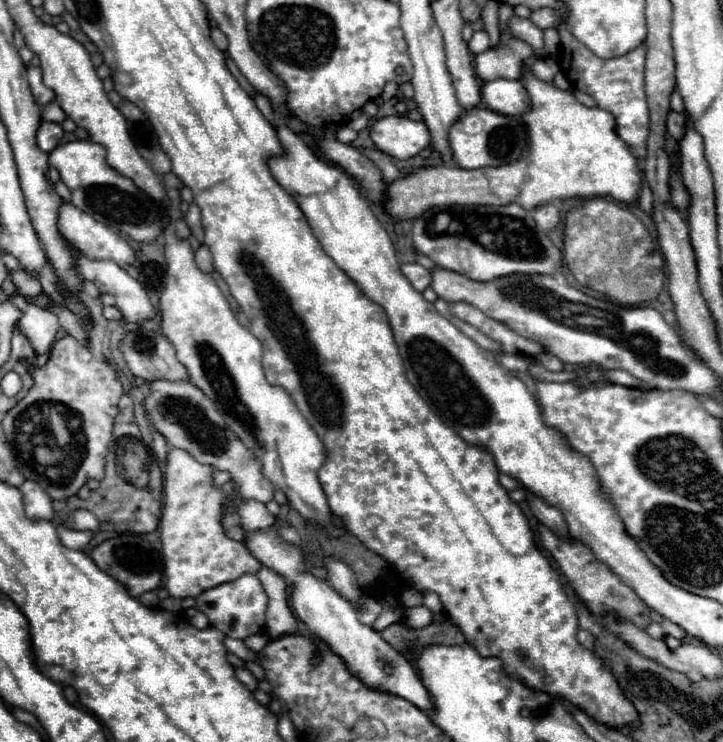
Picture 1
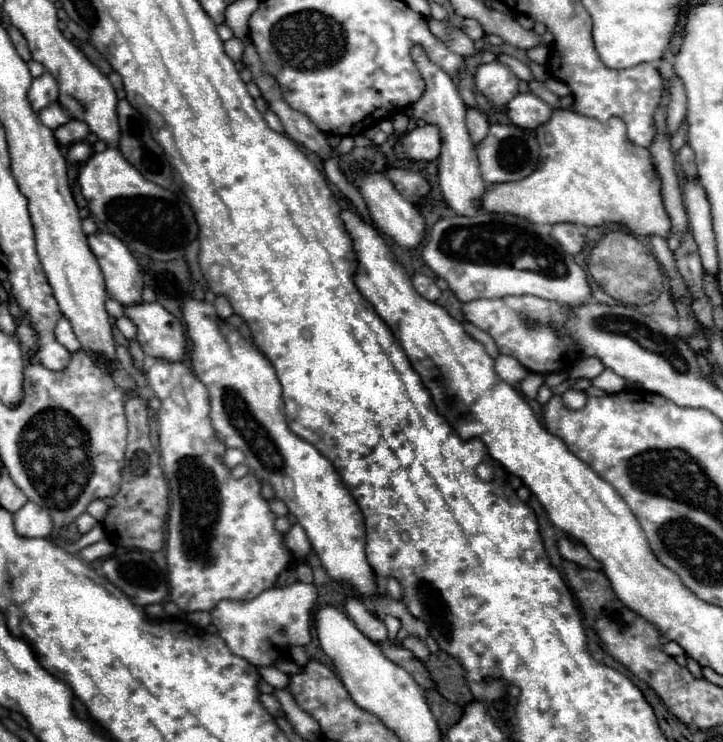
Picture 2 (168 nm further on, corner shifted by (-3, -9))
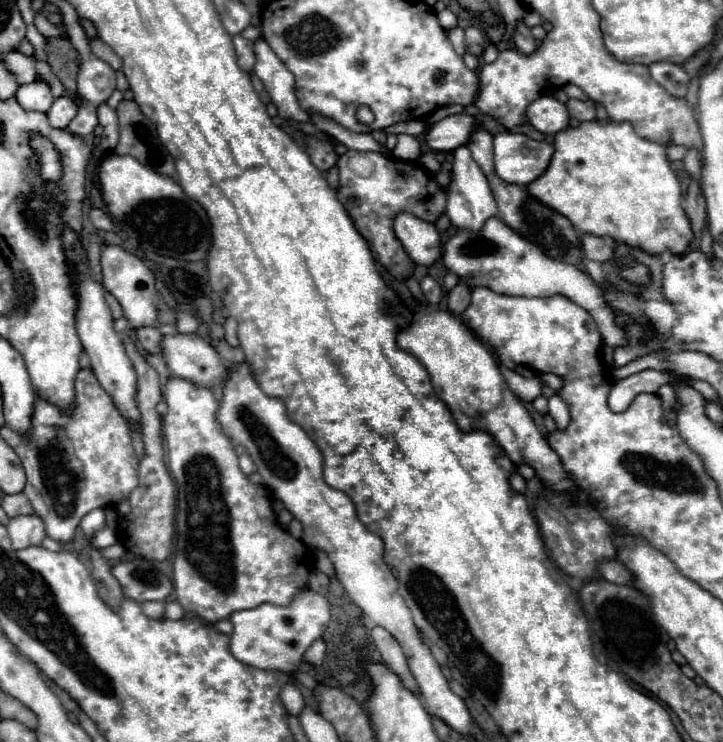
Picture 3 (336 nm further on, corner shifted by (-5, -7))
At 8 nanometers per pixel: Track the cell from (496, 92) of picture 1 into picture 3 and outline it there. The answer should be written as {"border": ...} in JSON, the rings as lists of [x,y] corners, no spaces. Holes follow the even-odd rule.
{"border":[[[542,94],[526,108],[526,120],[542,134],[556,134],[568,126],[568,110],[554,96]]]}

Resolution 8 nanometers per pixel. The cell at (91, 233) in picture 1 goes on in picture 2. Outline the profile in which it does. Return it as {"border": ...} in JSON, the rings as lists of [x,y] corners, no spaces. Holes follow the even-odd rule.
{"border":[[[110,232],[88,236],[88,244],[102,268],[108,294],[122,306],[140,304],[144,280],[140,266],[126,244]]]}

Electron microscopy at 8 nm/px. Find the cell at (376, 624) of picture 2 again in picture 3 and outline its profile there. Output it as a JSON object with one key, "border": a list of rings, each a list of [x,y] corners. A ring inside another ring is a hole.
{"border":[[[374,626],[370,630],[370,638],[376,646],[376,650],[380,652],[384,664],[388,668],[392,668],[404,682],[406,688],[410,688],[412,692],[418,694],[418,686],[416,686],[416,680],[412,678],[410,670],[408,670],[408,662],[406,662],[406,656],[402,652],[402,646],[396,642],[396,638],[392,638],[392,634],[388,634],[388,630],[380,628],[380,626]]]}

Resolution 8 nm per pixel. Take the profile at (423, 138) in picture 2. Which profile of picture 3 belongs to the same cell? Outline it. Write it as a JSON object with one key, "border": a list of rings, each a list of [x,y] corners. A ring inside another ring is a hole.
{"border":[[[468,114],[446,116],[428,130],[426,144],[428,148],[438,150],[438,152],[452,152],[454,148],[468,142],[468,136],[472,134],[474,126],[476,122]]]}

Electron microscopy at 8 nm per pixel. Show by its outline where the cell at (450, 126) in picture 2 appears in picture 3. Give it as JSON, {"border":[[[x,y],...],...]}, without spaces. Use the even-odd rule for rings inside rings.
{"border":[[[458,146],[454,150],[454,160],[452,160],[452,170],[450,170],[450,186],[448,186],[448,204],[446,204],[446,214],[450,222],[456,228],[468,228],[468,230],[480,230],[484,222],[492,216],[498,216],[498,206],[494,200],[494,194],[490,190],[486,174],[480,170],[480,166],[474,162],[468,146]]]}

